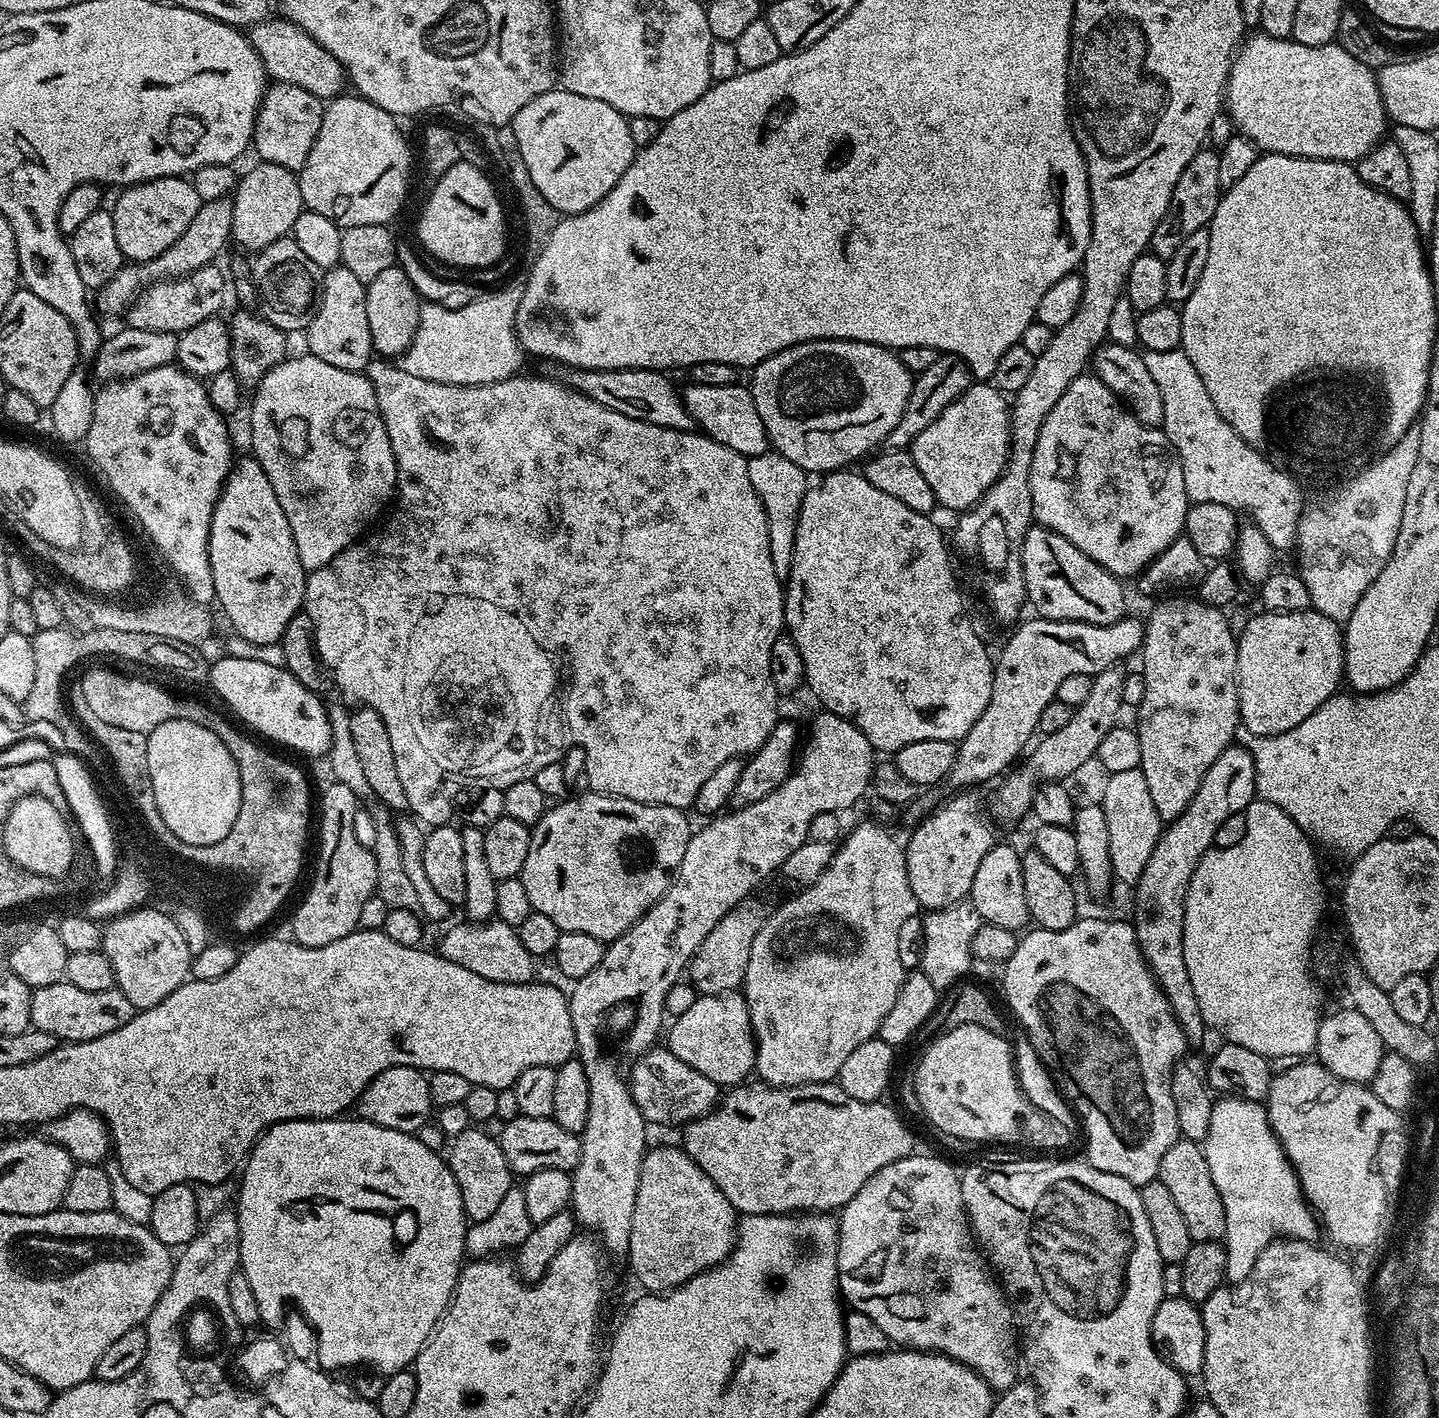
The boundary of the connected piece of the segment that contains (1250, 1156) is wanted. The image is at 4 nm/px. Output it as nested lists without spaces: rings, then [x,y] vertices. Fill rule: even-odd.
[[[1221,1095],[1210,1110],[1209,1130],[1203,1138],[1202,1147],[1206,1166],[1210,1166],[1210,1178],[1214,1178],[1214,1186],[1218,1186],[1218,1194],[1222,1194],[1222,1206],[1226,1206],[1226,1234],[1222,1243],[1228,1252],[1224,1275],[1229,1285],[1244,1283],[1258,1254],[1262,1254],[1264,1247],[1273,1240],[1287,1238],[1312,1242],[1317,1239],[1316,1235],[1321,1235],[1322,1224],[1304,1198],[1300,1180],[1270,1126],[1268,1110],[1263,1103],[1243,1100],[1241,1096]]]

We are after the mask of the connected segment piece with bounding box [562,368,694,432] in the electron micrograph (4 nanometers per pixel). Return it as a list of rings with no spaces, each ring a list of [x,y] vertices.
[[[568,368],[565,373],[562,380],[569,388],[586,394],[586,398],[594,398],[594,402],[602,402],[602,406],[610,406],[610,410],[618,410],[618,414],[626,414],[626,418],[638,418],[642,422],[650,422],[654,426],[666,426],[670,430],[693,431],[694,421],[686,410],[681,389],[675,388],[664,377],[667,375],[663,371],[623,368],[603,372]]]

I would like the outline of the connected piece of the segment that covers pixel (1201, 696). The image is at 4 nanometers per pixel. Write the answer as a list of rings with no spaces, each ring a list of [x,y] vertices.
[[[1193,598],[1193,600],[1164,600],[1149,614],[1148,620],[1143,621],[1144,643],[1142,645],[1142,657],[1144,656],[1144,665],[1142,665],[1142,671],[1146,682],[1146,694],[1142,694],[1142,702],[1138,705],[1137,711],[1140,713],[1136,716],[1134,727],[1138,734],[1138,746],[1142,746],[1140,769],[1142,774],[1146,774],[1146,787],[1150,790],[1150,799],[1154,801],[1154,810],[1158,810],[1160,819],[1164,822],[1176,820],[1178,814],[1182,814],[1182,810],[1186,810],[1186,806],[1190,802],[1190,798],[1194,798],[1206,770],[1210,770],[1210,766],[1214,766],[1214,758],[1218,758],[1218,754],[1222,754],[1222,750],[1226,750],[1233,744],[1237,739],[1238,729],[1241,727],[1240,691],[1236,685],[1236,663],[1238,662],[1236,646],[1238,636],[1234,628],[1232,632],[1232,628],[1228,625],[1228,620],[1224,615],[1226,615],[1225,609],[1205,604],[1199,598]]]

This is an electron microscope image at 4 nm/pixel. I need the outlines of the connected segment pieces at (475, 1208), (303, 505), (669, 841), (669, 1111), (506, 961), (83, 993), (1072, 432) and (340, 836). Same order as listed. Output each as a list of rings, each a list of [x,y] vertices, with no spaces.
[[[480,1126],[462,1130],[462,1134],[451,1137],[452,1144],[446,1151],[446,1159],[454,1174],[454,1182],[458,1182],[458,1190],[462,1190],[462,1206],[469,1221],[475,1222],[490,1218],[494,1209],[502,1202],[506,1190],[514,1187],[514,1173],[506,1162],[506,1154],[502,1154],[502,1146],[495,1135],[492,1136]]]
[[[311,354],[303,355],[285,358],[278,366],[271,368],[260,379],[260,383],[255,385],[253,392],[256,393],[253,396],[251,393],[250,396],[250,408],[252,404],[251,455],[262,466],[270,486],[274,486],[274,494],[278,494],[282,514],[286,514],[286,522],[290,522],[290,534],[294,534],[298,562],[302,562],[305,573],[309,573],[326,566],[326,562],[330,562],[338,554],[342,554],[342,550],[357,543],[385,515],[386,509],[393,503],[396,494],[396,459],[394,450],[390,446],[390,434],[386,434],[386,422],[382,422],[382,414],[378,410],[378,398],[374,394],[374,386],[367,375],[364,372],[338,370],[338,366],[330,366],[330,362],[322,362],[322,358]]]
[[[591,790],[585,793],[585,796],[573,795],[553,803],[534,825],[530,854],[526,854],[526,866],[522,866],[518,879],[526,886],[532,911],[546,914],[561,932],[591,934],[611,942],[626,934],[634,922],[642,919],[664,897],[676,867],[682,862],[682,854],[686,854],[693,829],[688,828],[684,817],[687,815],[681,809],[603,796]]]
[[[664,1046],[649,1049],[628,1072],[629,1088],[635,1104],[643,1114],[645,1123],[655,1126],[670,1124],[681,1127],[704,1116],[719,1103],[720,1086],[699,1074]]]
[[[491,918],[484,923],[463,922],[456,924],[440,940],[438,951],[450,962],[466,966],[473,974],[490,978],[490,982],[507,984],[526,984],[533,979],[532,971],[537,971],[538,964],[534,957],[522,946],[522,938],[517,929],[506,922]]]
[[[61,982],[54,986],[33,988],[30,998],[31,1027],[54,1034],[57,1041],[73,1044],[86,1042],[90,1038],[102,1038],[102,1034],[114,1034],[114,1030],[126,1026],[137,1011],[130,998],[126,998],[126,994],[122,994],[117,987],[110,990],[82,990],[73,984]]]
[[[1095,374],[1074,378],[1054,410],[1046,414],[1046,422],[1038,430],[1034,462],[1030,462],[1030,494],[1032,519],[1039,527],[1062,534],[1086,558],[1121,578],[1139,577],[1151,560],[1180,537],[1190,507],[1180,459],[1166,434],[1142,423]]]
[[[329,783],[320,800],[320,861],[304,901],[292,916],[291,939],[303,948],[330,946],[360,928],[362,906],[376,891],[375,854],[356,833],[358,799],[349,786]]]

